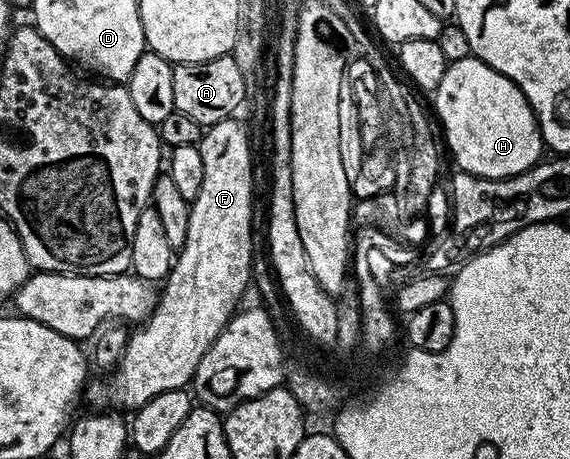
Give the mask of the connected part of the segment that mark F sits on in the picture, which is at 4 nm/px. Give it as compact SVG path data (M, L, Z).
M228 119L218 121L217 124L210 126L202 134L198 144L201 153L201 160L204 163L204 178L201 181L200 190L197 191L195 200L190 202L191 214L189 215L189 235L185 235L185 243L183 248L178 250L177 256L172 264L171 272L167 274L161 285L161 292L158 294L155 311L150 318L138 326L136 333L132 332L127 338L127 346L124 349L123 357L120 358L119 364L110 370L107 382L92 380L86 386L85 397L92 401L95 405L105 405L101 407L114 407L119 411L134 411L140 409L145 403L149 403L149 399L153 399L153 395L161 395L161 391L173 391L190 386L195 379L197 371L197 363L201 363L201 359L205 359L205 351L209 351L209 347L213 347L213 343L217 339L217 335L221 335L221 331L226 327L227 322L235 316L240 308L241 302L245 294L248 292L249 286L253 281L253 250L251 248L251 187L253 184L253 156L251 157L251 148L253 142L249 136L249 129L246 124L243 125L236 119Z

